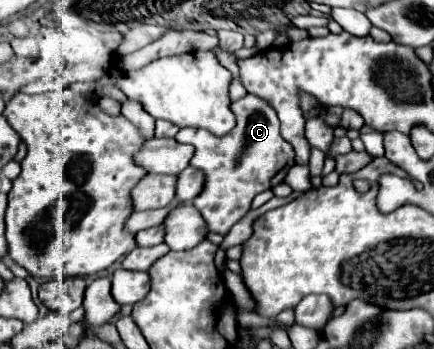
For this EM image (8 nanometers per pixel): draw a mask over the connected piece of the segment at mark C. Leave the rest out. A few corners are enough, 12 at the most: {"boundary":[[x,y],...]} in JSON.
{"boundary":[[256,95],[232,103],[224,137],[184,127],[190,165],[194,199],[226,235],[258,193],[296,164],[278,115]]}

